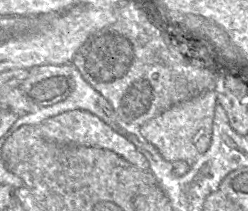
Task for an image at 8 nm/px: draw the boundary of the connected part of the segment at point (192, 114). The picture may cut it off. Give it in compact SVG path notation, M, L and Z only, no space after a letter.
M213 89L206 90L195 97L173 105L149 120L140 127L140 133L157 148L166 161L185 160L192 164L210 146L216 104L216 92Z

